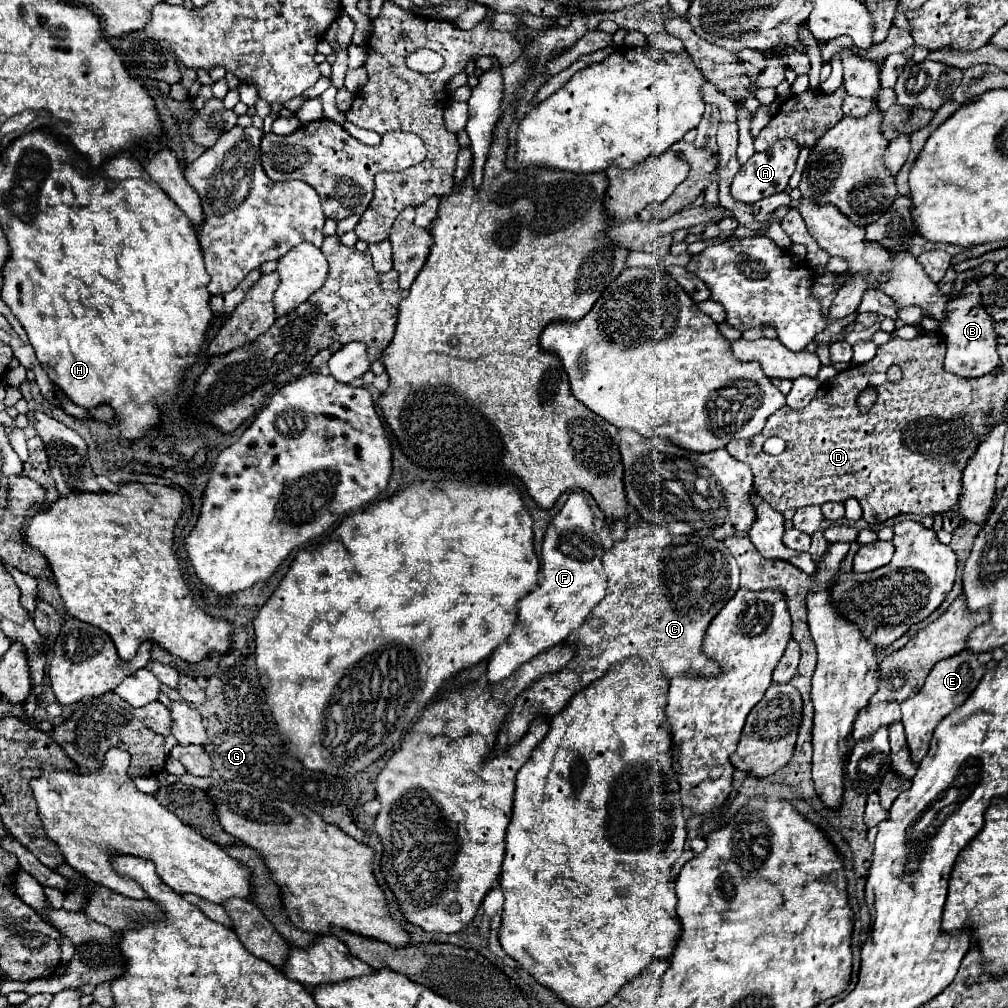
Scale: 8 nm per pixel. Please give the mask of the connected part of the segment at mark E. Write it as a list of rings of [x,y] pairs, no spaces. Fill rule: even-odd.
[[[959,652],[947,660],[941,660],[939,664],[935,664],[935,668],[929,672],[923,688],[909,700],[905,700],[901,704],[901,722],[905,726],[905,736],[907,736],[907,744],[911,750],[911,762],[915,766],[921,764],[921,760],[927,756],[929,752],[929,742],[933,736],[935,726],[955,708],[959,708],[977,688],[979,680],[985,674],[985,664],[991,660],[991,652],[983,652],[983,654],[971,654],[971,652]]]

